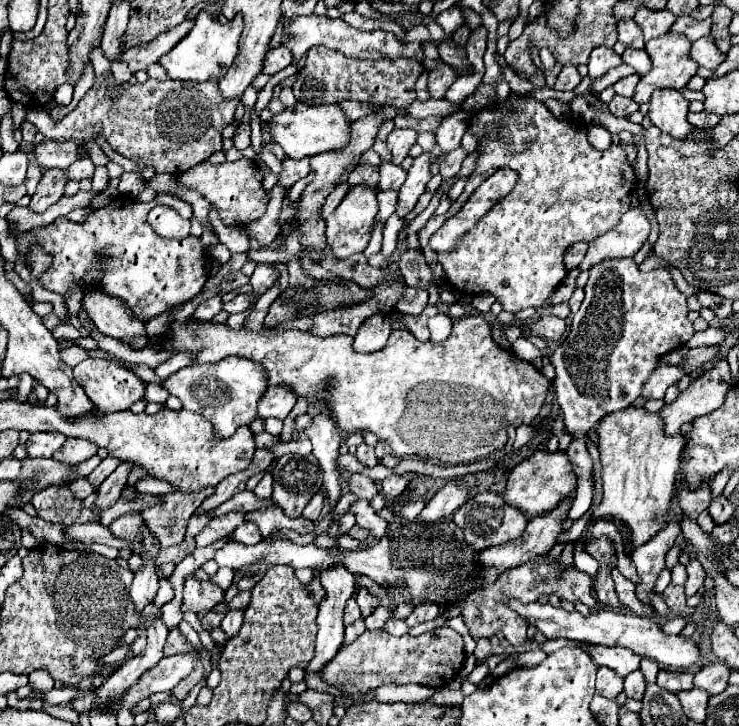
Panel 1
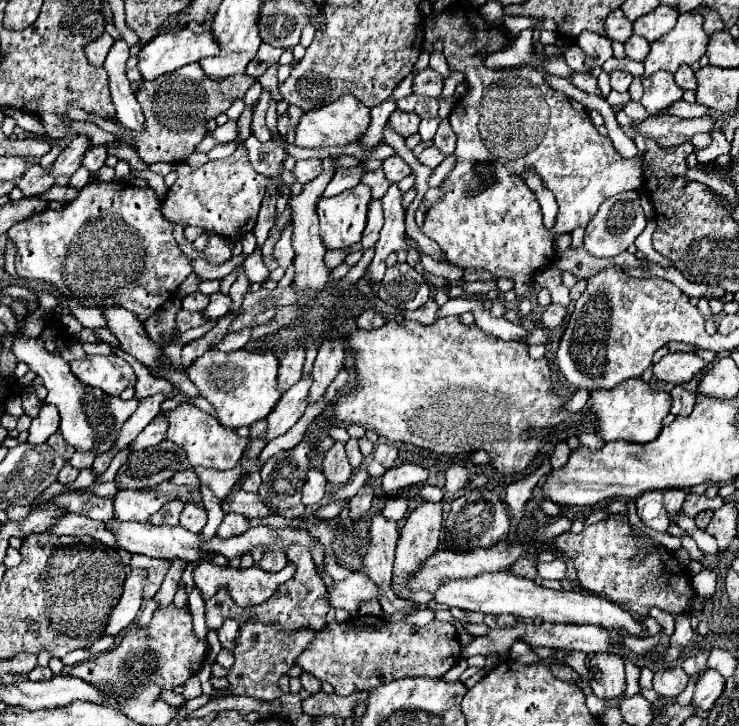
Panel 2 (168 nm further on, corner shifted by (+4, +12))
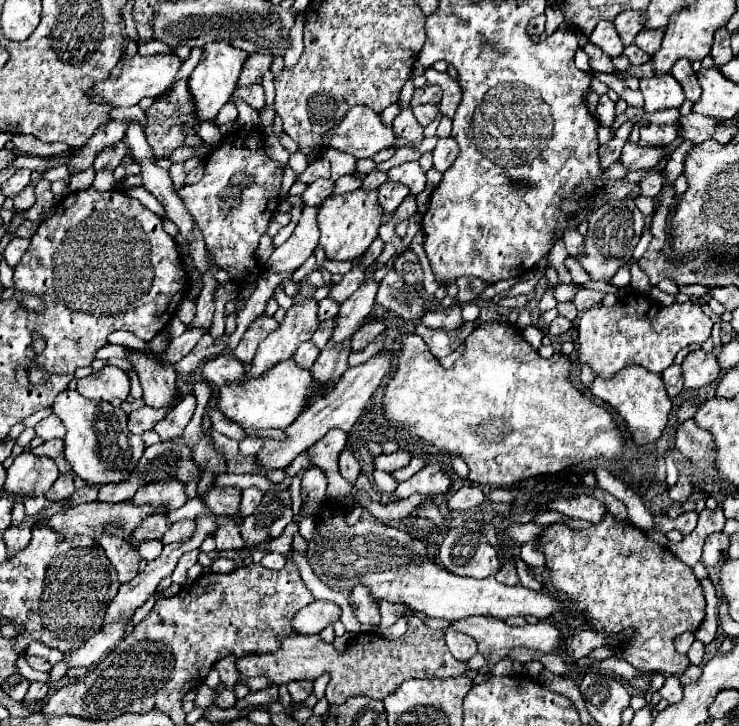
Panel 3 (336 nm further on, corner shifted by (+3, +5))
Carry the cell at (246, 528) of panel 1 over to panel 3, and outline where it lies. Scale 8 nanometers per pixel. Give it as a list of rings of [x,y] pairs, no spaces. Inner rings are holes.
[[[229,521],[225,525],[221,525],[215,531],[215,543],[217,543],[217,551],[225,551],[225,549],[241,549],[241,535],[239,535],[239,525],[235,521]]]

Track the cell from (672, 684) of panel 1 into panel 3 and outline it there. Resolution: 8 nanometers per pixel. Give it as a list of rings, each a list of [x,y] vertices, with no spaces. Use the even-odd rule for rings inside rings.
[[[667,677],[665,683],[663,683],[663,687],[659,689],[659,693],[661,693],[661,697],[663,697],[665,701],[669,701],[669,703],[681,701],[683,685],[679,683],[679,677]]]

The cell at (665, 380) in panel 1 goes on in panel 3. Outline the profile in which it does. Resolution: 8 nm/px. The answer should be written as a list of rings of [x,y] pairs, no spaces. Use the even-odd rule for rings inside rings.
[[[703,349],[689,353],[681,367],[683,367],[683,377],[685,377],[685,389],[701,389],[713,383],[721,373],[717,357]]]

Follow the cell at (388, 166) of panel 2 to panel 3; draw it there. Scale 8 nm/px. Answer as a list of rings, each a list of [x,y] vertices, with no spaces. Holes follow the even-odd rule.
[[[417,161],[397,165],[397,167],[389,169],[387,175],[389,175],[391,181],[399,181],[399,183],[407,185],[411,189],[411,195],[419,195],[425,189],[425,183],[427,183],[425,171],[421,169],[421,165]]]

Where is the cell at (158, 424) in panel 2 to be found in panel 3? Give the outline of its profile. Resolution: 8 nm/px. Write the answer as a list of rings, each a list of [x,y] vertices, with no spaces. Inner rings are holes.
[[[187,393],[187,395],[177,403],[177,407],[169,409],[167,417],[161,419],[153,429],[161,435],[161,441],[177,439],[177,437],[181,437],[185,425],[191,421],[193,413],[195,413],[195,395],[193,395],[193,393]]]

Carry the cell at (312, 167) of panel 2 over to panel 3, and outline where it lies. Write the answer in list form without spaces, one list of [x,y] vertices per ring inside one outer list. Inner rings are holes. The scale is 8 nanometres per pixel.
[[[317,179],[317,183],[311,183],[309,187],[307,187],[307,191],[303,193],[303,201],[305,201],[305,205],[313,205],[313,207],[319,207],[325,199],[327,199],[327,195],[331,195],[333,193],[333,181],[329,179]]]

